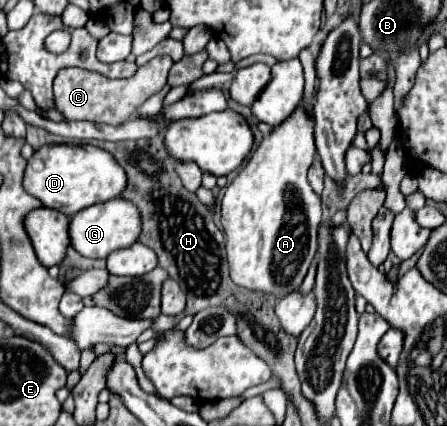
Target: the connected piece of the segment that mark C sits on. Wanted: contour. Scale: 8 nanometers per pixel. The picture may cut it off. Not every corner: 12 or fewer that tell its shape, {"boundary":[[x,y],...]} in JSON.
{"boundary":[[171,57],[129,79],[83,69],[55,77],[67,121],[121,125],[165,83]]}

